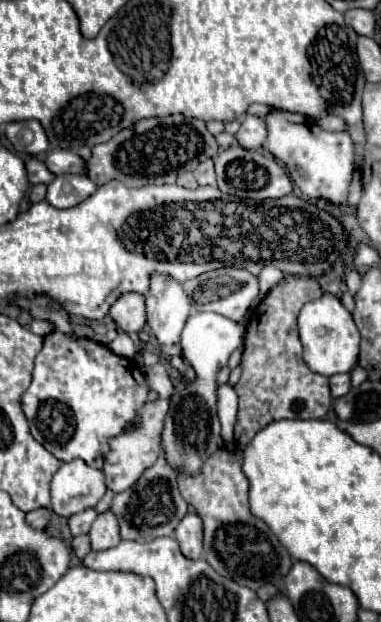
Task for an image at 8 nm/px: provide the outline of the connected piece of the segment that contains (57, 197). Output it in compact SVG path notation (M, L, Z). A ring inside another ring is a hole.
M70 174L70 176L56 176L48 184L46 202L54 208L70 208L86 200L96 190L96 184L84 174Z

